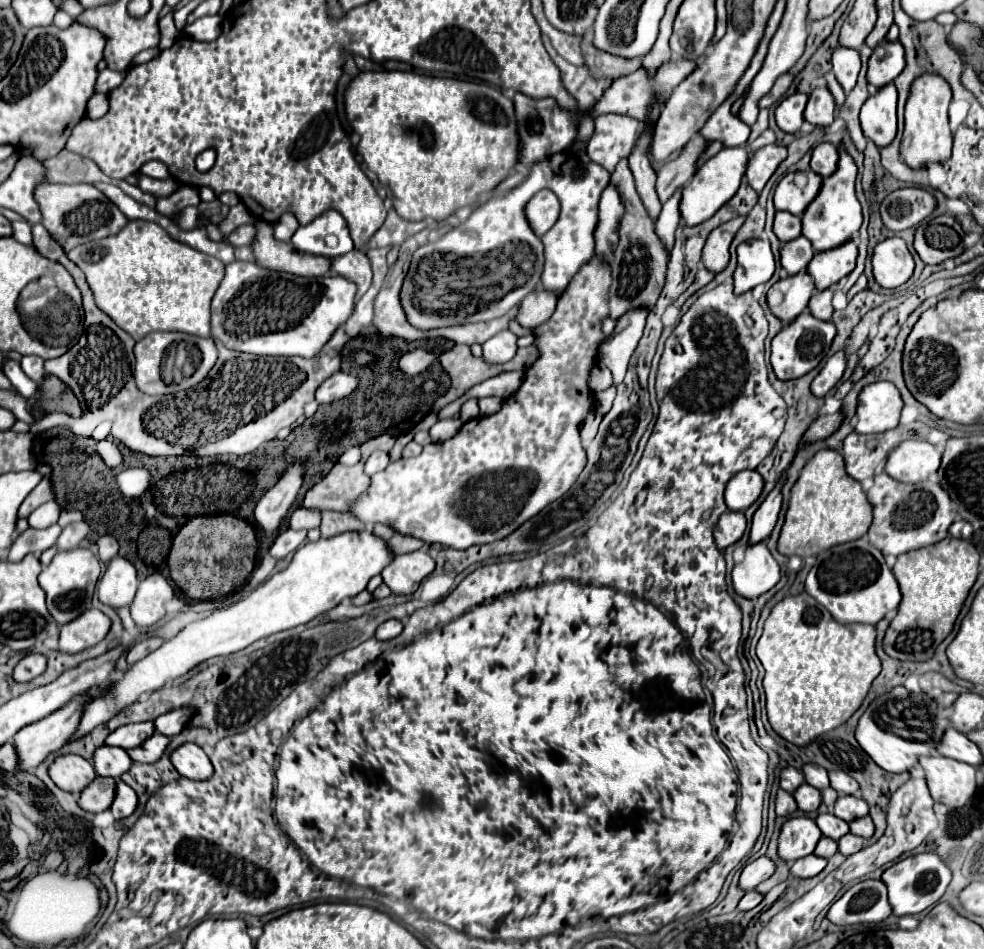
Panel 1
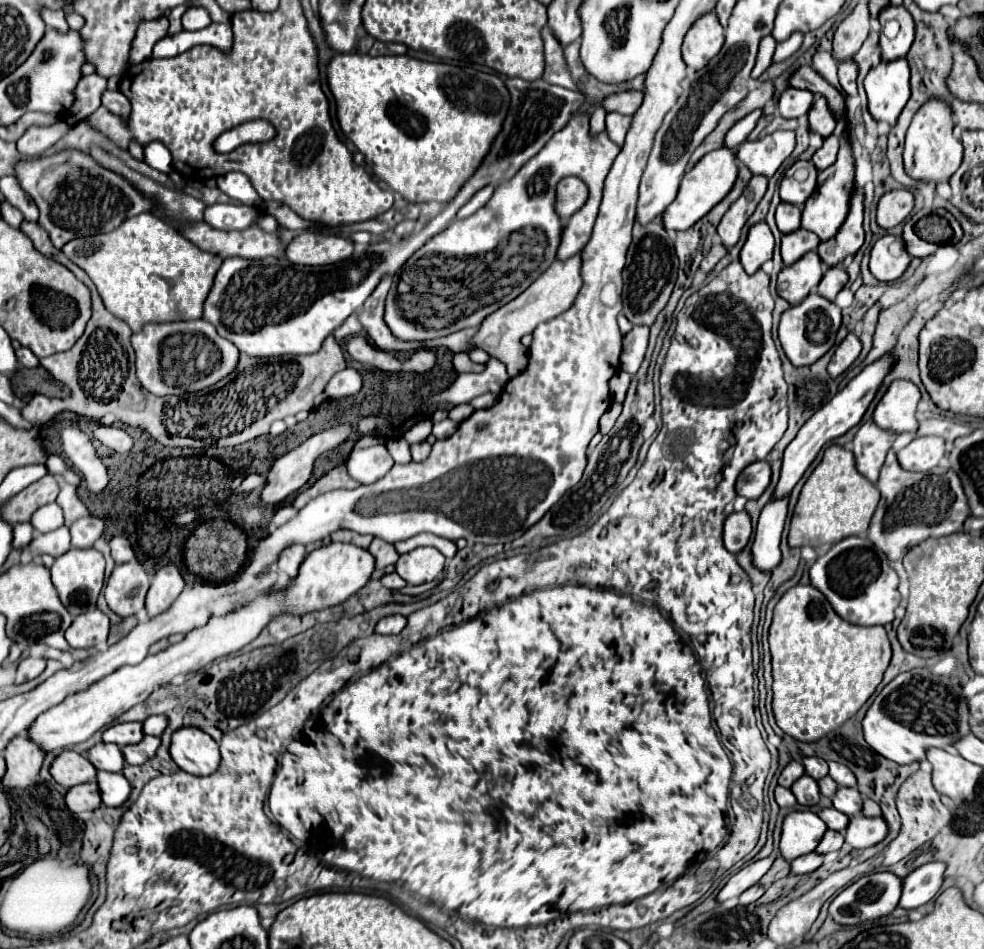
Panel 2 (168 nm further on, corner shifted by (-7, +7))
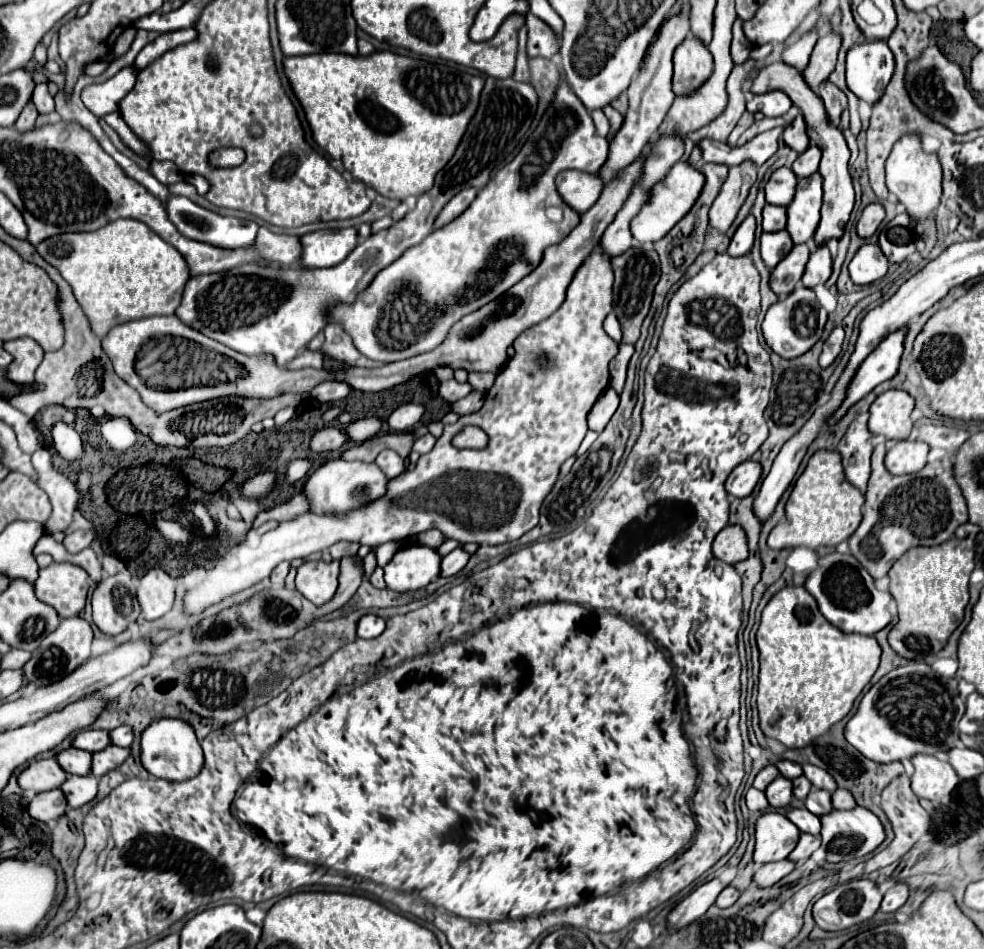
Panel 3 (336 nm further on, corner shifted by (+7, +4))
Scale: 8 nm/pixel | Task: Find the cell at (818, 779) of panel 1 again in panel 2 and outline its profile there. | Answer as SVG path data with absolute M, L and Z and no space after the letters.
M815 756L805 758L803 766L805 766L805 774L815 778L815 780L821 780L821 778L825 778L829 774L829 766L827 766L827 762L823 758L815 758Z

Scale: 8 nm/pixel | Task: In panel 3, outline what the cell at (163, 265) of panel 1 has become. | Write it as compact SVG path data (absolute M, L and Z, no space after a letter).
M117 219L97 231L53 235L35 245L35 249L71 285L97 337L103 337L121 321L173 315L177 301L181 301L181 289L189 279L181 253L135 219Z

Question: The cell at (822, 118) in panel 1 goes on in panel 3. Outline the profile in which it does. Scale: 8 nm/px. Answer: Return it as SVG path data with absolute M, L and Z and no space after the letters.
M797 115L797 117L793 119L793 123L785 127L785 131L783 131L783 141L785 141L787 147L791 147L791 149L797 151L797 153L803 153L803 151L809 147L809 137L807 137L807 133L805 133L805 121L803 121L801 115Z

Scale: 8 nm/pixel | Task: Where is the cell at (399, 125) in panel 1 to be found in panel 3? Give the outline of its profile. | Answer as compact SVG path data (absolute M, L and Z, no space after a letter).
M375 51L371 55L317 53L301 57L285 57L283 71L299 99L315 143L333 159L341 159L345 169L379 195L403 201L409 195L419 197L433 187L435 175L447 165L465 133L469 117L479 105L483 79L459 71L443 59L411 59L391 51Z

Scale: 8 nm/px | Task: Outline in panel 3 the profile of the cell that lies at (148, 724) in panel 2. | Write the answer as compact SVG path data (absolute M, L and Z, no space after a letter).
M125 725L117 727L117 729L109 731L109 741L111 741L111 745L117 745L117 747L129 747L133 741L133 731L125 729Z

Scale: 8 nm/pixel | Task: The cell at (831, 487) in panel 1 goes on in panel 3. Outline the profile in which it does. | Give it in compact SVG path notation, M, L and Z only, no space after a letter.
M817 451L811 455L805 471L795 481L791 497L785 505L785 521L775 525L767 545L771 549L793 549L799 545L809 549L823 545L835 547L841 541L849 539L859 527L863 517L861 507L863 493L847 483L841 467L841 455L837 451Z

